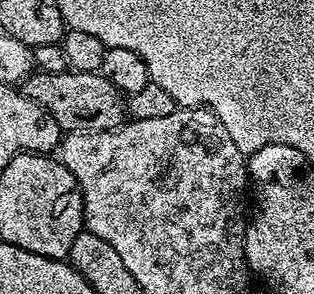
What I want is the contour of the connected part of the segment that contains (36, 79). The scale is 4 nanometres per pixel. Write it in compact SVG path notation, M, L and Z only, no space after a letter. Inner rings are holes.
M67 68L59 74L31 72L20 83L22 95L32 100L64 132L81 132L84 130L111 130L122 125L127 117L123 95L101 72L89 74L76 72Z

